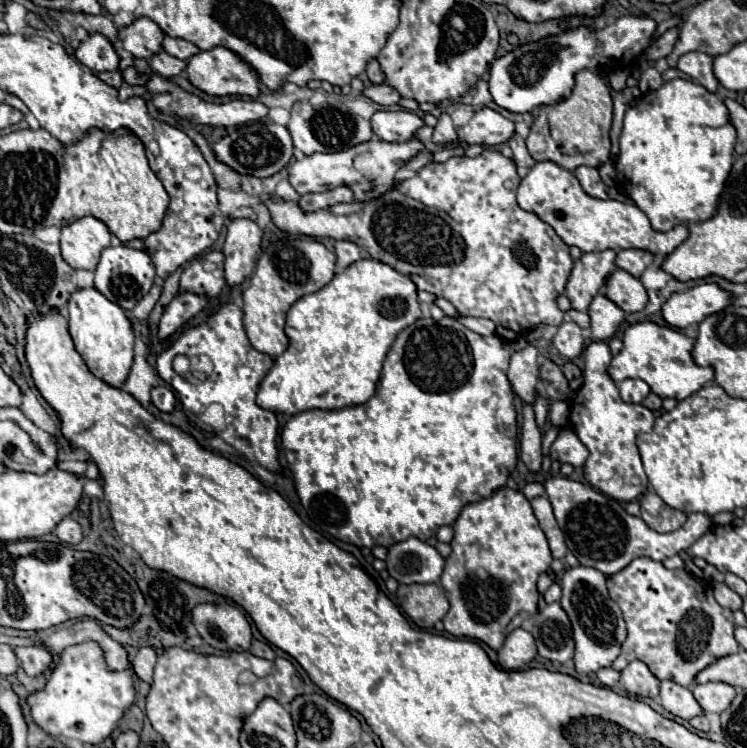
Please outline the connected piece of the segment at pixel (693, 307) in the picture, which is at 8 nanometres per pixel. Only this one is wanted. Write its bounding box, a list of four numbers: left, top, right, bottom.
[661,283,731,329]

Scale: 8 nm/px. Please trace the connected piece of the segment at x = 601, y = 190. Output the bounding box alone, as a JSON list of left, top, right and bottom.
[575,167,607,199]

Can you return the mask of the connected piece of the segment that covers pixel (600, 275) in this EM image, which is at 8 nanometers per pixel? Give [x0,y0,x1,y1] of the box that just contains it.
[565,249,617,311]

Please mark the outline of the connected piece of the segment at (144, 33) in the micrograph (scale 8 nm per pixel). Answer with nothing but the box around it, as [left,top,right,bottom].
[119,17,163,59]

